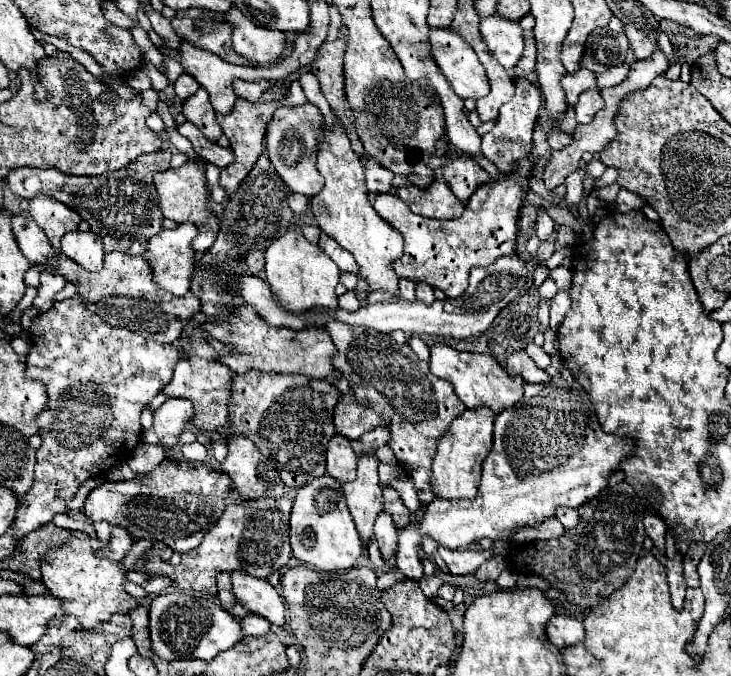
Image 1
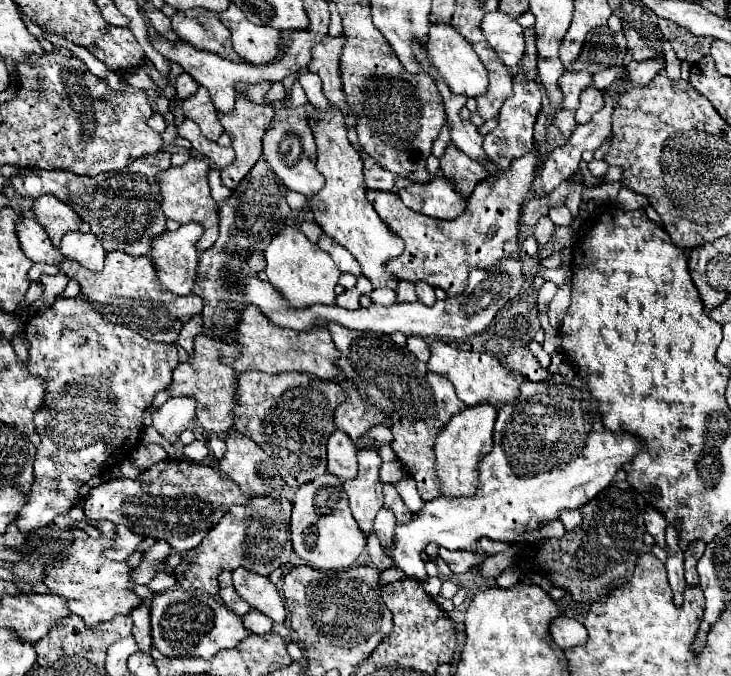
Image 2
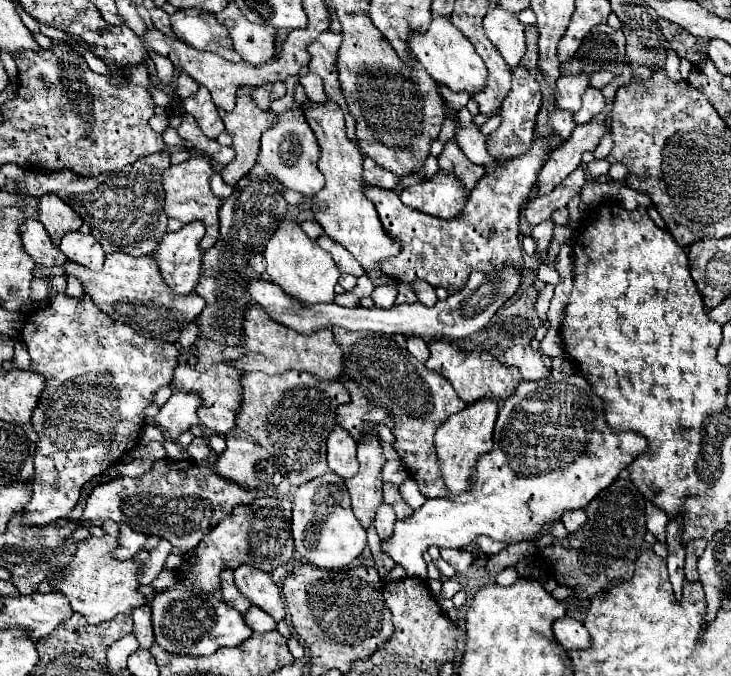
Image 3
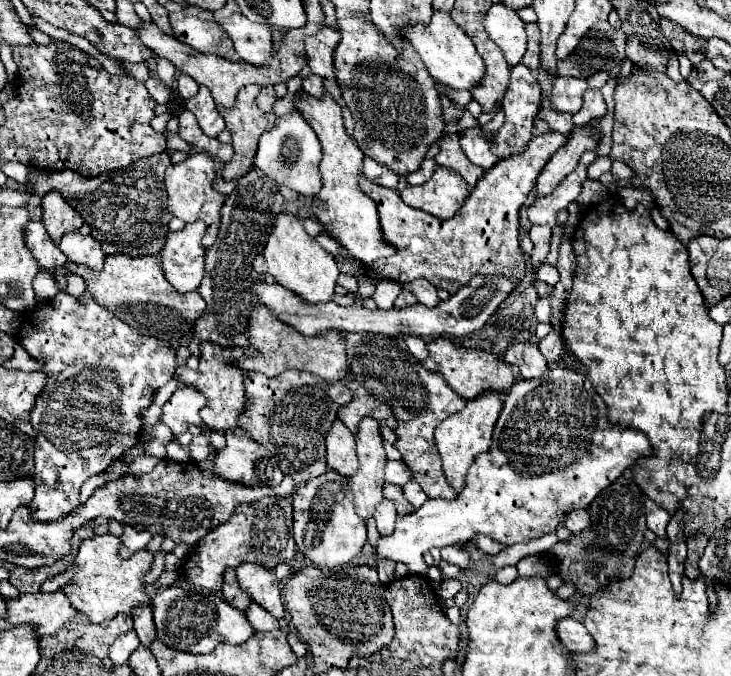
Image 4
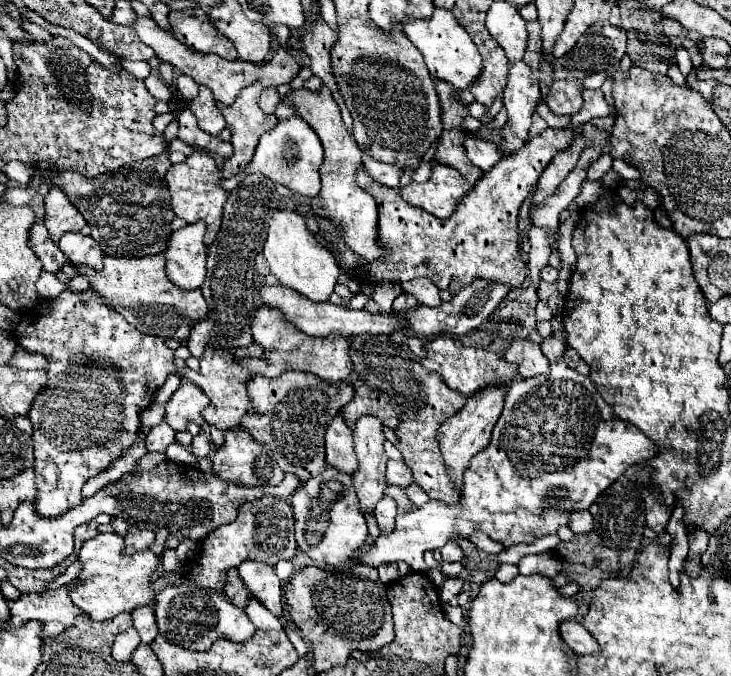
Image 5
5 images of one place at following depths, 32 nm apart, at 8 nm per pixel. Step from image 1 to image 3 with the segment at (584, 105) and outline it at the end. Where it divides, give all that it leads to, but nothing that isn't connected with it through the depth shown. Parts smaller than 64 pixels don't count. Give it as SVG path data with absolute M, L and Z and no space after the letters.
M588 88L582 96L582 108L574 114L574 122L576 124L590 122L596 114L600 114L604 110L604 106L606 106L606 102L604 102L602 92L596 88Z

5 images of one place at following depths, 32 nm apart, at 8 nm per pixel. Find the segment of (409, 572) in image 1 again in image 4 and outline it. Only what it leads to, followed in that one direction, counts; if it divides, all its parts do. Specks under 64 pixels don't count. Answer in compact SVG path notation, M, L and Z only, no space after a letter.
M554 330L540 340L540 352L550 358L550 374L546 376L546 380L520 380L508 390L504 408L494 426L492 446L490 450L474 458L458 500L428 500L412 514L398 516L394 534L380 536L378 548L368 558L370 564L376 566L380 560L404 562L410 568L410 574L426 576L428 566L422 554L430 548L444 548L448 544L462 546L476 534L486 534L504 546L512 546L556 532L558 524L564 524L568 512L588 508L590 502L604 488L608 488L628 466L652 454L652 444L640 430L610 422L608 406L604 404L600 394L594 392L592 382L584 374L572 372L560 364L560 356L566 350L562 348L562 344L564 340L560 340Z

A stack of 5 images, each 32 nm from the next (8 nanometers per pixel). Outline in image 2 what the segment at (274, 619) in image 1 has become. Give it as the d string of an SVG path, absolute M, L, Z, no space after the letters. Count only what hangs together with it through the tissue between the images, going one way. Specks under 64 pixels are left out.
M236 568L232 572L232 576L234 576L234 588L236 588L236 592L252 608L264 612L274 622L284 622L286 612L284 612L284 604L282 604L280 592L270 582L268 576L260 576L260 574L256 574L252 570L246 570L246 568Z

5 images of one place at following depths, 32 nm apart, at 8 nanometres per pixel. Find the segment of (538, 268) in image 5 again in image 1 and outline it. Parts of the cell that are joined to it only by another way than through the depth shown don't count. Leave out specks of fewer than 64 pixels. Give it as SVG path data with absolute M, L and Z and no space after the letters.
M542 210L538 220L536 220L536 236L540 238L540 242L544 242L544 240L548 240L552 236L552 232L554 232L554 222L546 214L546 210Z

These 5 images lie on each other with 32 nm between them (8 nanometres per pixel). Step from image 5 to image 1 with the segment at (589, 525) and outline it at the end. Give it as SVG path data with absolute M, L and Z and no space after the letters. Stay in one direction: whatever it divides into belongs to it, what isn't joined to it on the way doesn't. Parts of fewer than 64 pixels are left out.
M560 508L560 512L556 512L556 518L562 522L562 526L566 530L574 528L578 522L580 522L580 516L576 510L570 510L570 508Z

